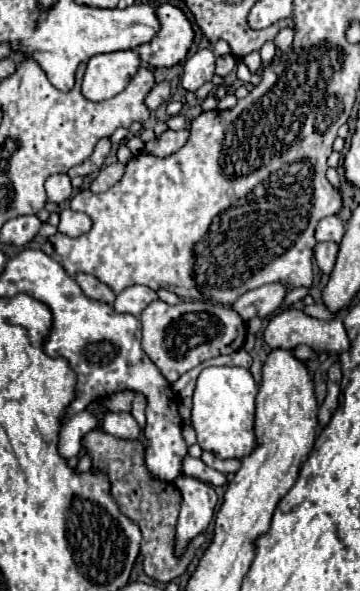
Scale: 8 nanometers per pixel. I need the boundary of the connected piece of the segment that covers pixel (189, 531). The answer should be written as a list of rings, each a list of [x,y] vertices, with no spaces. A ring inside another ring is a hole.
[[[179,475],[175,479],[175,485],[179,485],[179,491],[183,493],[177,535],[175,535],[175,545],[179,549],[177,553],[181,555],[185,553],[183,549],[189,547],[191,539],[195,539],[201,531],[205,531],[209,521],[213,519],[217,493],[211,485],[187,475]]]

